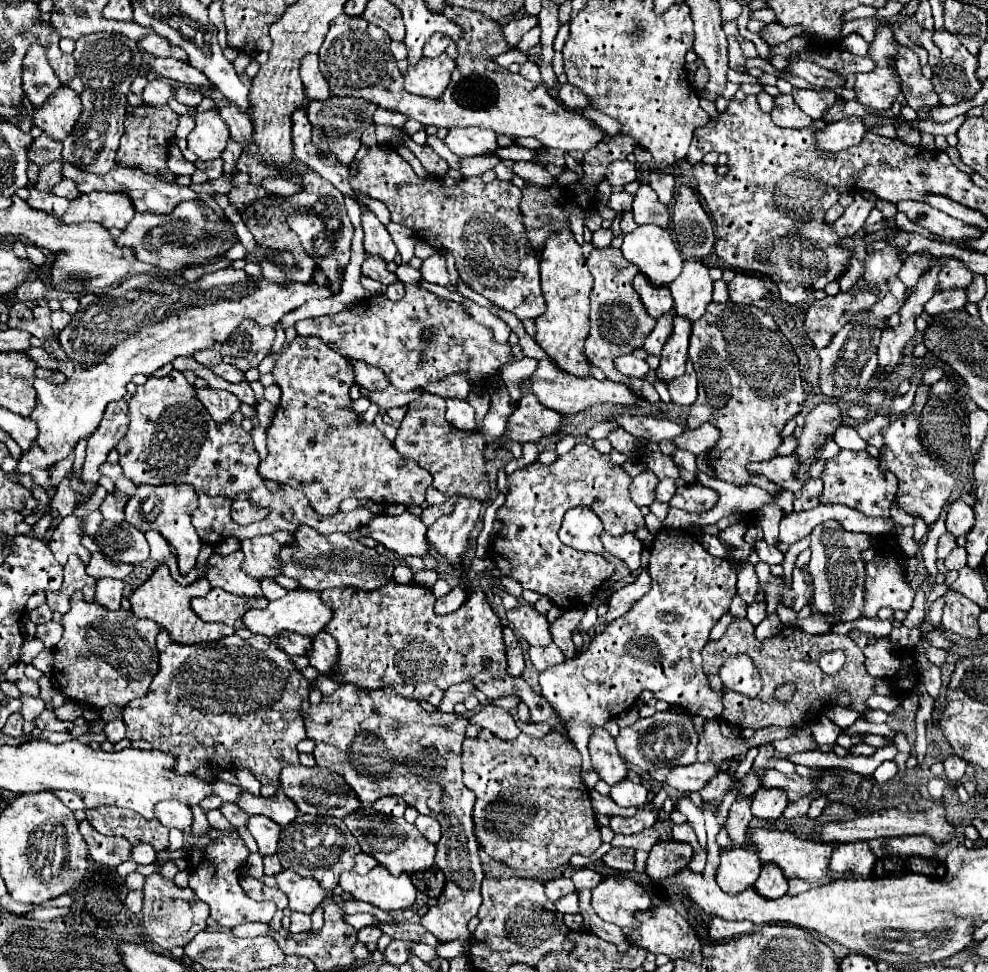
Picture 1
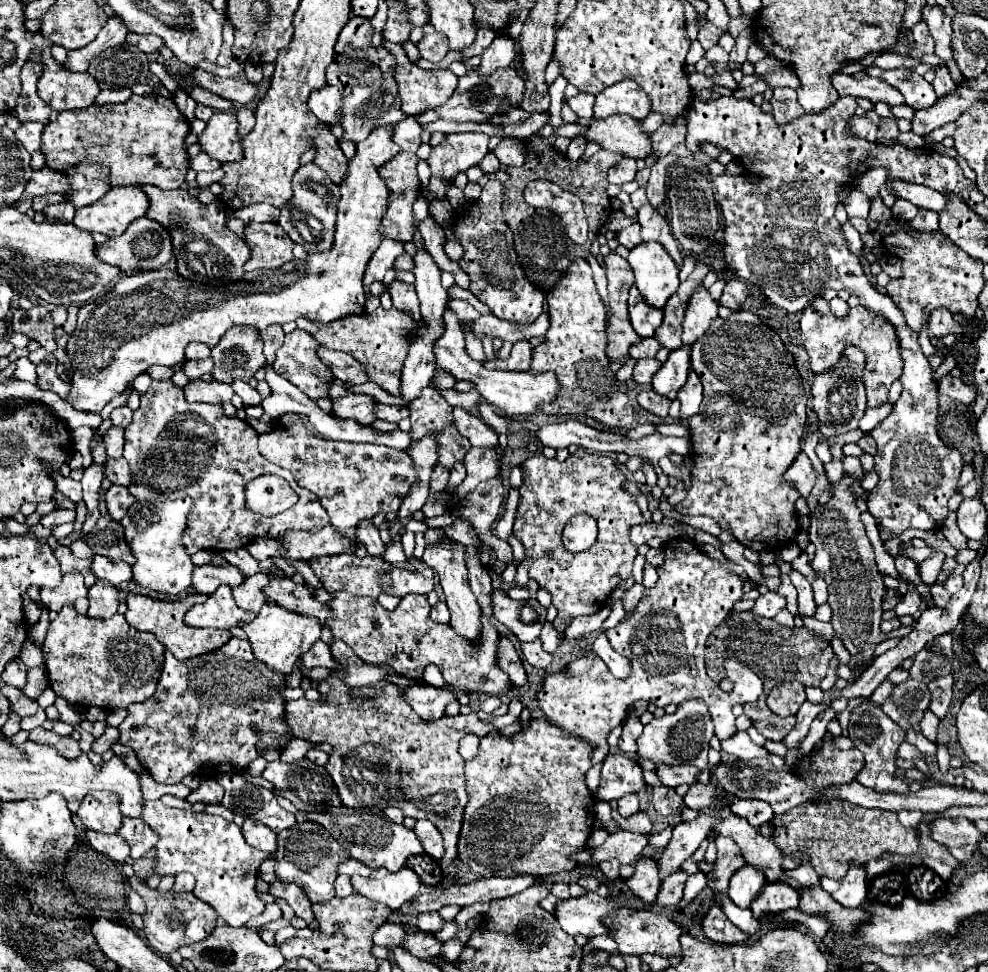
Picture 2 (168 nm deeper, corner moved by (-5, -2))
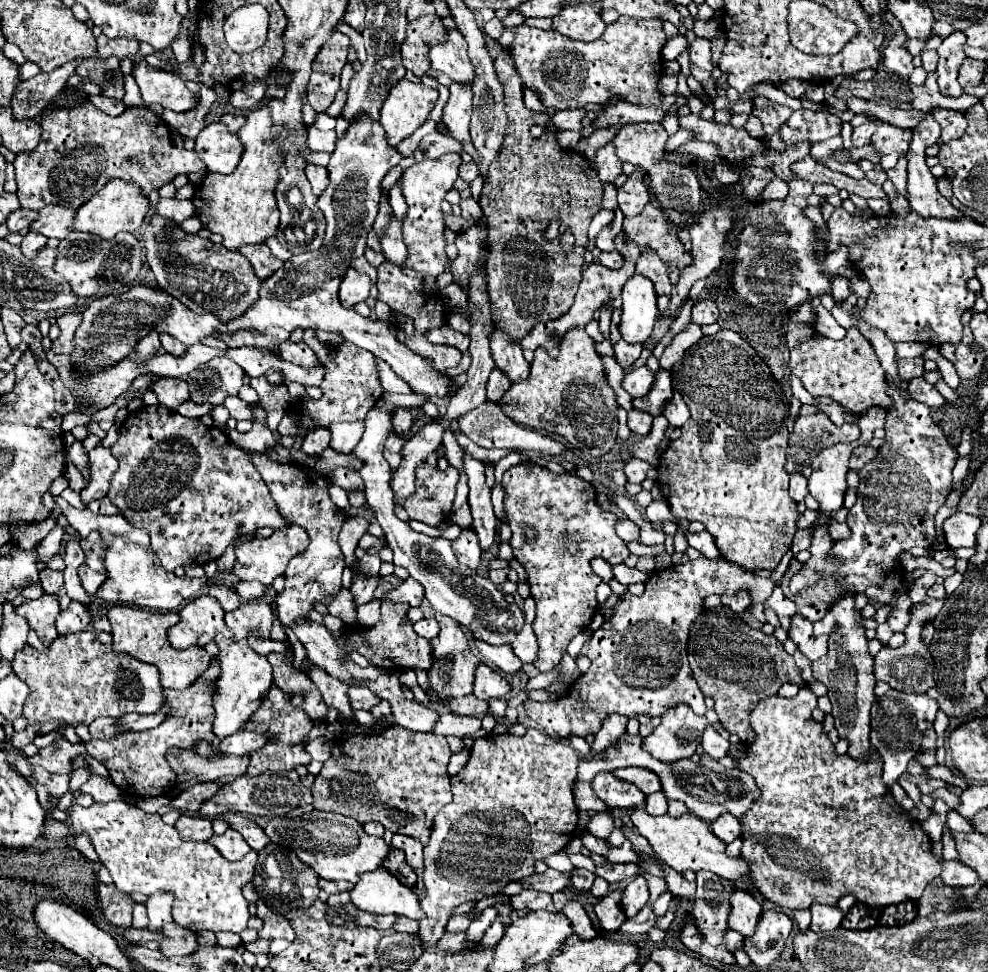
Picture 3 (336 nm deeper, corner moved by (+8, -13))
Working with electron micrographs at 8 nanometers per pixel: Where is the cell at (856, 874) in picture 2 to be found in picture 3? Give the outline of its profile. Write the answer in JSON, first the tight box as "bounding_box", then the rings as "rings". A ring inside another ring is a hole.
{"bounding_box":[811,903,845,931],"rings":[[[813,903],[811,907],[813,913],[813,921],[811,921],[811,931],[833,931],[837,927],[841,927],[845,913],[841,913],[841,909],[837,905],[819,905]]]}

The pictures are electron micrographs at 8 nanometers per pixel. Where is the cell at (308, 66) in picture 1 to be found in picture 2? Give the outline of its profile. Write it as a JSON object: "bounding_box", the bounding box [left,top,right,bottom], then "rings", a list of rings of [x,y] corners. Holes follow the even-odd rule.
{"bounding_box":[308,86,342,126],"rings":[[[324,86],[322,90],[312,92],[312,96],[308,98],[308,108],[324,124],[330,124],[330,126],[338,124],[340,108],[342,108],[342,94],[334,86]]]}

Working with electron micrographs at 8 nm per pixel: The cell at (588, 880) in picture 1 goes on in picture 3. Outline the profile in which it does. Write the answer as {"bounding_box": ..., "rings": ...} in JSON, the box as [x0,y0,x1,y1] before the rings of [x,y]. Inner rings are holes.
{"bounding_box":[563,899,597,939],"rings":[[[571,899],[571,901],[563,907],[563,913],[571,919],[573,929],[575,929],[575,933],[577,933],[581,939],[593,939],[593,937],[597,935],[597,931],[595,931],[595,927],[593,927],[593,923],[591,923],[591,919],[589,919],[589,915],[587,915],[587,911],[585,911],[585,907],[583,907],[581,901]]]}

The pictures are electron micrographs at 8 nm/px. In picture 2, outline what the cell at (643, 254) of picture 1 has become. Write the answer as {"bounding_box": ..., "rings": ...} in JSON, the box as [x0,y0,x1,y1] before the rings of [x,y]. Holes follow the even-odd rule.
{"bounding_box":[628,244,680,308],"rings":[[[640,244],[630,250],[628,264],[636,276],[636,288],[652,308],[664,308],[666,300],[676,292],[680,278],[674,260],[660,244]]]}

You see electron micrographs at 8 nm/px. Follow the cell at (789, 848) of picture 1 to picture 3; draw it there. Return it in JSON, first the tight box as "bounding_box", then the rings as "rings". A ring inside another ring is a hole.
{"bounding_box":[631,807,749,883],"rings":[[[637,807],[631,815],[633,825],[639,829],[639,833],[651,843],[653,851],[659,855],[659,859],[663,859],[669,867],[673,867],[675,871],[683,873],[683,871],[711,871],[723,879],[729,879],[731,883],[739,881],[739,879],[747,879],[749,877],[749,863],[739,855],[739,857],[729,857],[725,853],[725,843],[721,843],[721,839],[717,835],[713,835],[711,827],[707,823],[703,823],[703,819],[685,813],[681,817],[671,817],[671,815],[661,815],[661,817],[653,817],[649,815],[643,807]]]}

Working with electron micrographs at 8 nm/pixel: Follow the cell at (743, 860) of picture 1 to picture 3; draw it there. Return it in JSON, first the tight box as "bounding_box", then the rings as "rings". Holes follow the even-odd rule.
{"bounding_box":[729,889,761,937],"rings":[[[735,889],[731,893],[731,911],[729,911],[729,929],[739,931],[743,937],[751,935],[755,931],[755,923],[759,921],[761,905],[755,901],[755,897],[747,891]]]}

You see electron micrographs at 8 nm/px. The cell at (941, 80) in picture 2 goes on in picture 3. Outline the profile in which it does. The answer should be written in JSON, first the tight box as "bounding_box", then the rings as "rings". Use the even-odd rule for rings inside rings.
{"bounding_box":[933,107,967,141],"rings":[[[935,107],[933,111],[933,117],[935,121],[941,125],[943,133],[941,133],[941,139],[943,141],[951,141],[959,135],[965,133],[965,127],[967,127],[967,119],[963,117],[961,111],[953,111],[953,109],[941,109],[941,107]]]}

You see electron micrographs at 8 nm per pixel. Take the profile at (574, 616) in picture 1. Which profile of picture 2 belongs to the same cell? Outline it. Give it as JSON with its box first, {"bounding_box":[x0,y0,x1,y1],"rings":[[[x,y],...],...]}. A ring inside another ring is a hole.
{"bounding_box":[540,622,560,652],"rings":[[[544,622],[542,632],[540,632],[540,640],[542,640],[542,648],[544,648],[546,652],[554,652],[554,650],[558,650],[558,646],[560,646],[560,636],[558,636],[558,632],[552,628],[550,622]]]}

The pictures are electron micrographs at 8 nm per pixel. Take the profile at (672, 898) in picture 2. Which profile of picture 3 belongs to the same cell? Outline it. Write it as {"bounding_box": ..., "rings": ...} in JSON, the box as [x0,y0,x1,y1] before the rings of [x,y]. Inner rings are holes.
{"bounding_box":[619,903,657,935],"rings":[[[647,903],[635,917],[627,919],[621,927],[619,933],[627,933],[627,935],[637,935],[637,933],[647,933],[657,921],[657,915],[653,913],[653,905]]]}

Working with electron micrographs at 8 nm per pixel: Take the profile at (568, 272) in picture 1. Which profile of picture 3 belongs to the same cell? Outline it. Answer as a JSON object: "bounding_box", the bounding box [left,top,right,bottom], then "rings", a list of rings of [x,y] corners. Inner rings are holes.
{"bounding_box":[499,327,617,459],"rings":[[[573,327],[559,339],[559,357],[549,357],[545,347],[535,349],[535,359],[531,363],[531,375],[527,379],[515,381],[507,393],[501,397],[499,407],[503,413],[511,417],[515,423],[541,431],[541,433],[555,433],[567,439],[569,445],[583,451],[583,455],[597,459],[611,451],[617,441],[617,401],[615,393],[605,379],[605,369],[599,353],[595,351],[595,341],[587,335],[585,327]]]}

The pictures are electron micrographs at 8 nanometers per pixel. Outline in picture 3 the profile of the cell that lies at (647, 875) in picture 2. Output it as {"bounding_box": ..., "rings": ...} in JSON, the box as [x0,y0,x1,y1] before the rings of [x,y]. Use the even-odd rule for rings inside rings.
{"bounding_box":[595,889,627,931],"rings":[[[623,889],[611,891],[607,897],[603,897],[595,905],[595,913],[599,917],[599,927],[605,931],[617,931],[627,917],[623,917],[623,909],[619,907],[619,895],[623,895]]]}

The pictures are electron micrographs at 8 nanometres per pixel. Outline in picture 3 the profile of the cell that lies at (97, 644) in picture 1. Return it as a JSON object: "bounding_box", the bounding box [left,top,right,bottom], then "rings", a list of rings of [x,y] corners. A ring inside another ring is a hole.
{"bounding_box":[13,629,165,731],"rings":[[[95,629],[61,635],[45,653],[25,645],[13,661],[13,671],[31,689],[23,707],[23,717],[29,723],[41,721],[49,731],[61,723],[89,725],[97,717],[157,713],[165,699],[157,667],[151,663],[139,663],[133,655],[115,653],[111,647],[111,635]]]}

